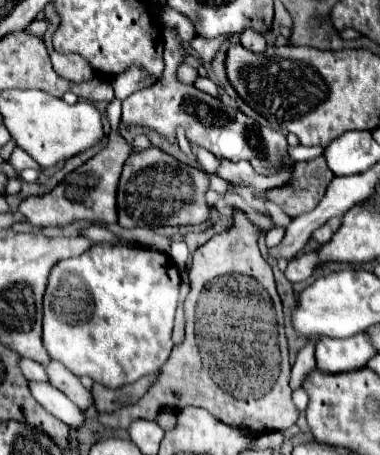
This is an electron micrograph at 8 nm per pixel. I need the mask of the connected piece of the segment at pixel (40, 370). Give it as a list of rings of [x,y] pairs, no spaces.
[[[22,359],[20,361],[20,369],[24,371],[24,377],[28,381],[48,381],[48,375],[44,371],[44,367],[36,361],[30,361],[30,359]]]

